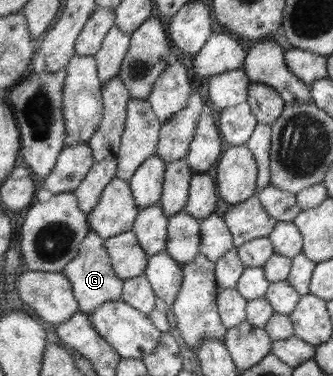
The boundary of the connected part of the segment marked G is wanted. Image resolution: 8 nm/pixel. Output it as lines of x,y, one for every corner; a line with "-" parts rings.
93,229
81,243
80,253
65,266
63,273
72,282
80,310
85,313
91,314
105,302
121,299
124,293
124,280
117,276
116,270
113,268
106,240

